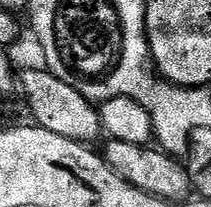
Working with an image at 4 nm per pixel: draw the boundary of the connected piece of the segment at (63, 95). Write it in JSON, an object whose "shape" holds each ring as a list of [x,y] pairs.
{"shape":[[[39,68],[21,74],[21,90],[22,86],[23,98],[27,101],[32,116],[35,117],[32,118],[34,125],[49,132],[57,132],[57,136],[65,136],[65,140],[84,144],[95,144],[99,134],[104,133],[100,107],[88,95],[82,94],[78,85],[61,80],[56,74],[49,73],[46,68]]]}

